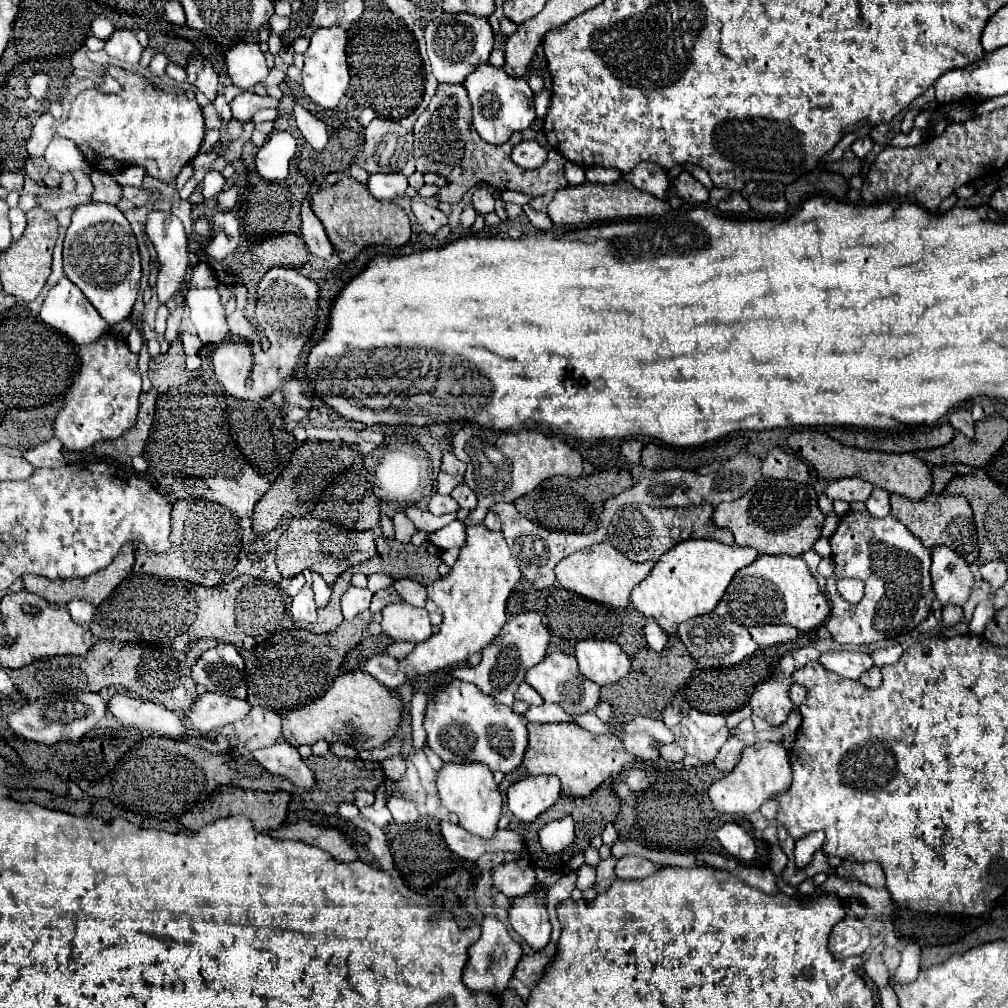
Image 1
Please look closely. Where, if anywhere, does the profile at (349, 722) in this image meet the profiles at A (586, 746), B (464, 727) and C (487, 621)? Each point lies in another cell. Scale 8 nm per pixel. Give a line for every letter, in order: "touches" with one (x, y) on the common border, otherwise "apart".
A: apart
B: apart
C: touches (377, 680)

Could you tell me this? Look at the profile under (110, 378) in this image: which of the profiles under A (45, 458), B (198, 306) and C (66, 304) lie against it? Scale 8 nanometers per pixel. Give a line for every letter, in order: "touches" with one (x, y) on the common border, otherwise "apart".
A: touches (59, 439)
B: apart
C: touches (92, 342)

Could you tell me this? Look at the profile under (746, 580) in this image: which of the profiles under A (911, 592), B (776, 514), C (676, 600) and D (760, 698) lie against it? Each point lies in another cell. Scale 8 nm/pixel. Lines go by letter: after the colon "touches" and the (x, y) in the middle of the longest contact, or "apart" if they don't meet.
A: touches (829, 605)
B: touches (780, 554)
C: touches (732, 580)
D: apart

